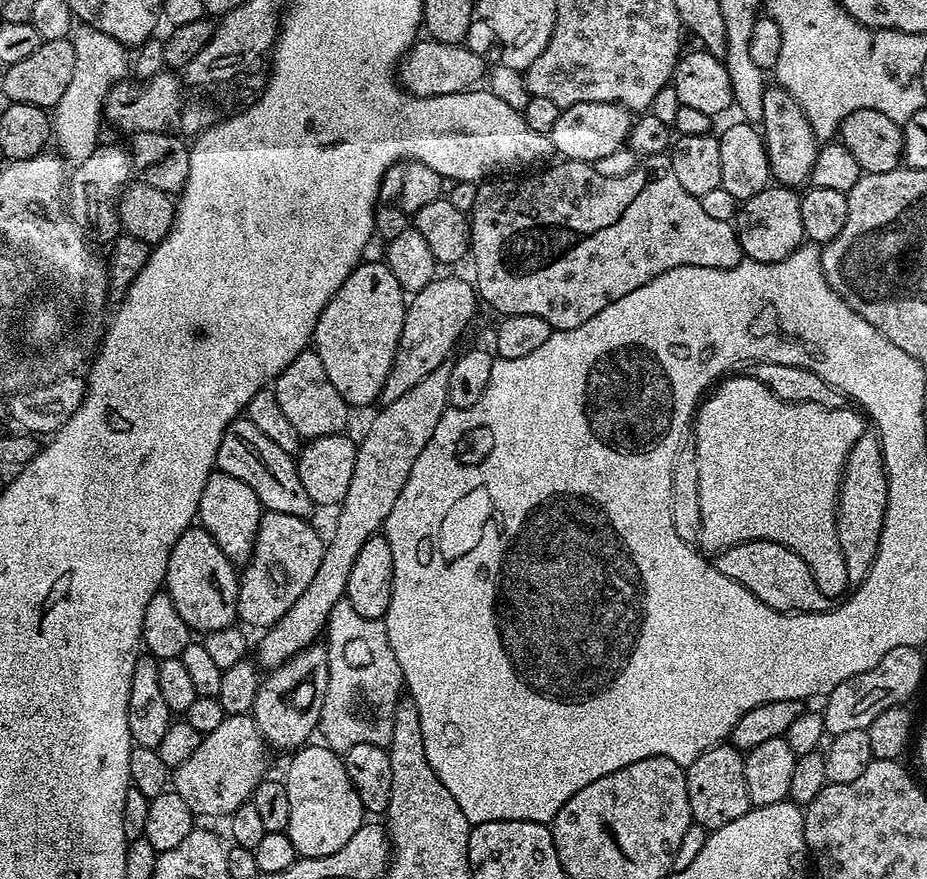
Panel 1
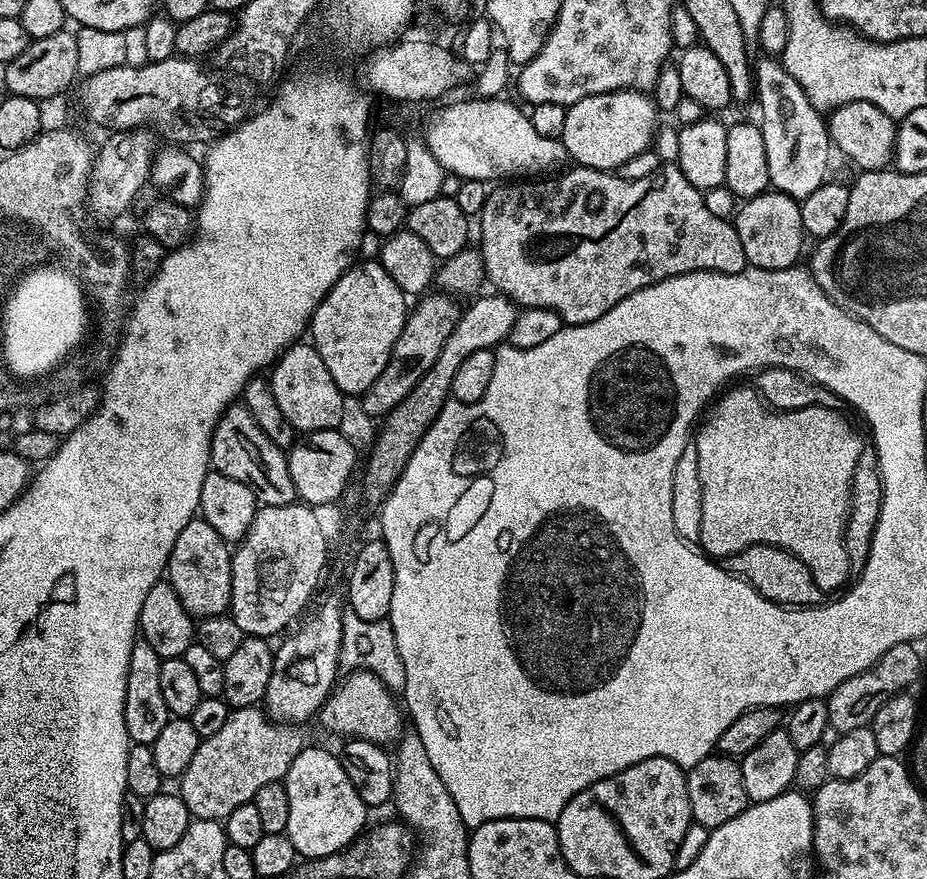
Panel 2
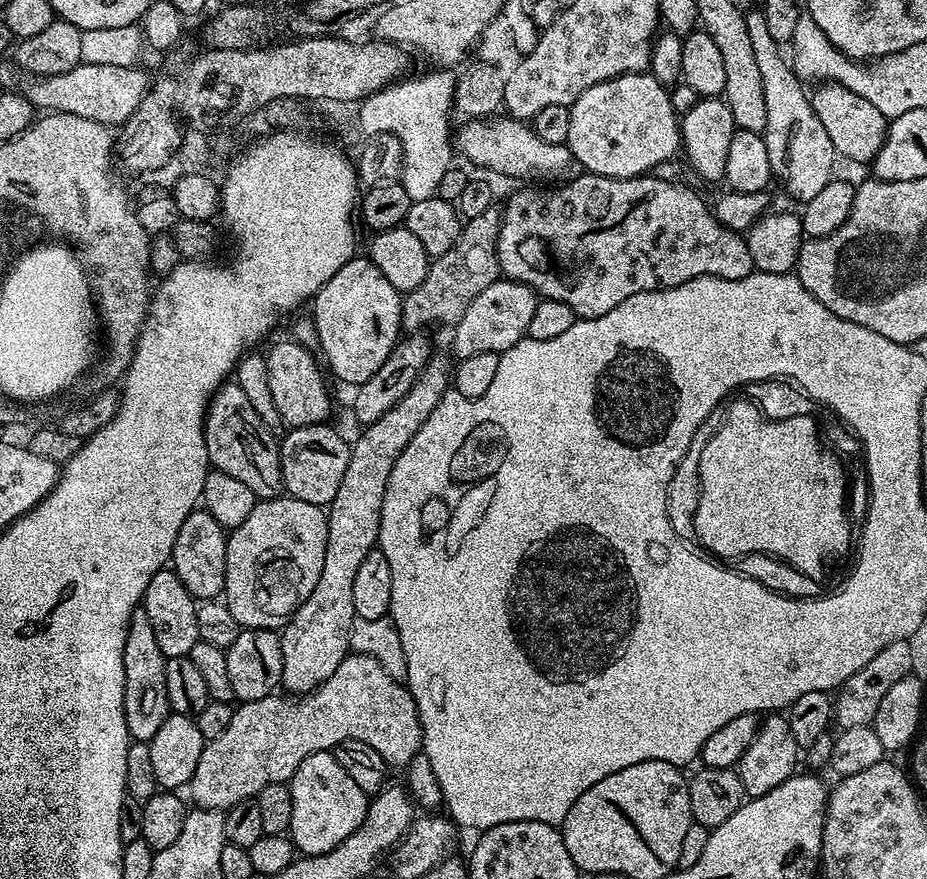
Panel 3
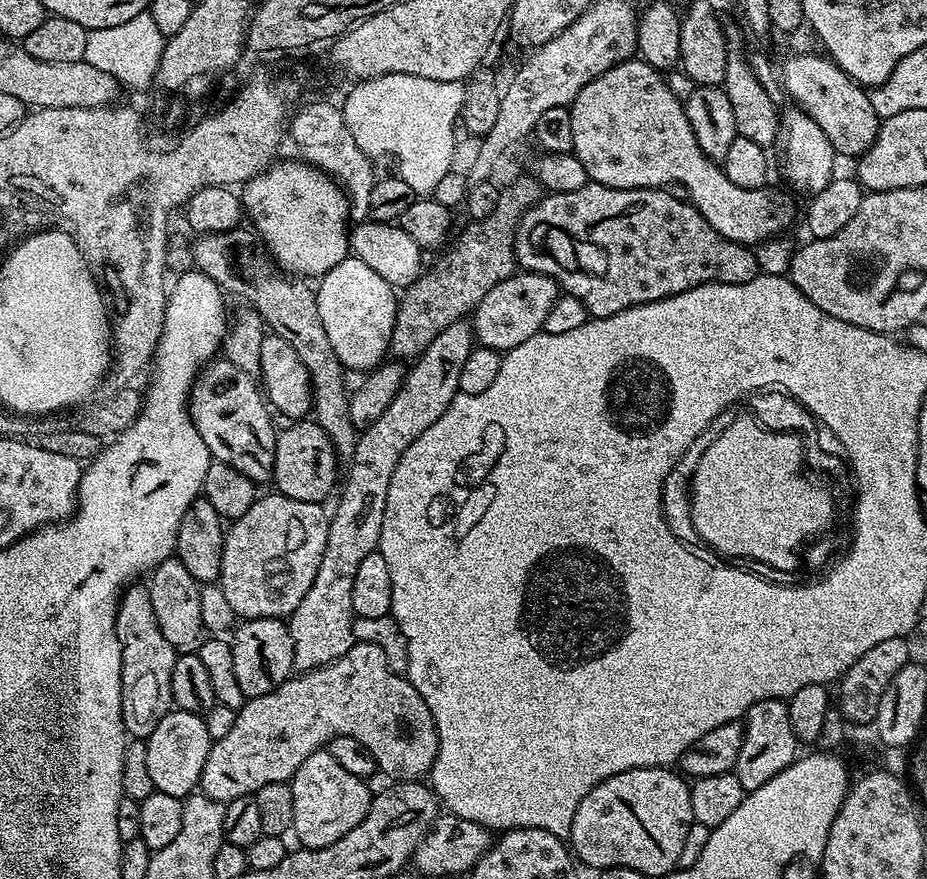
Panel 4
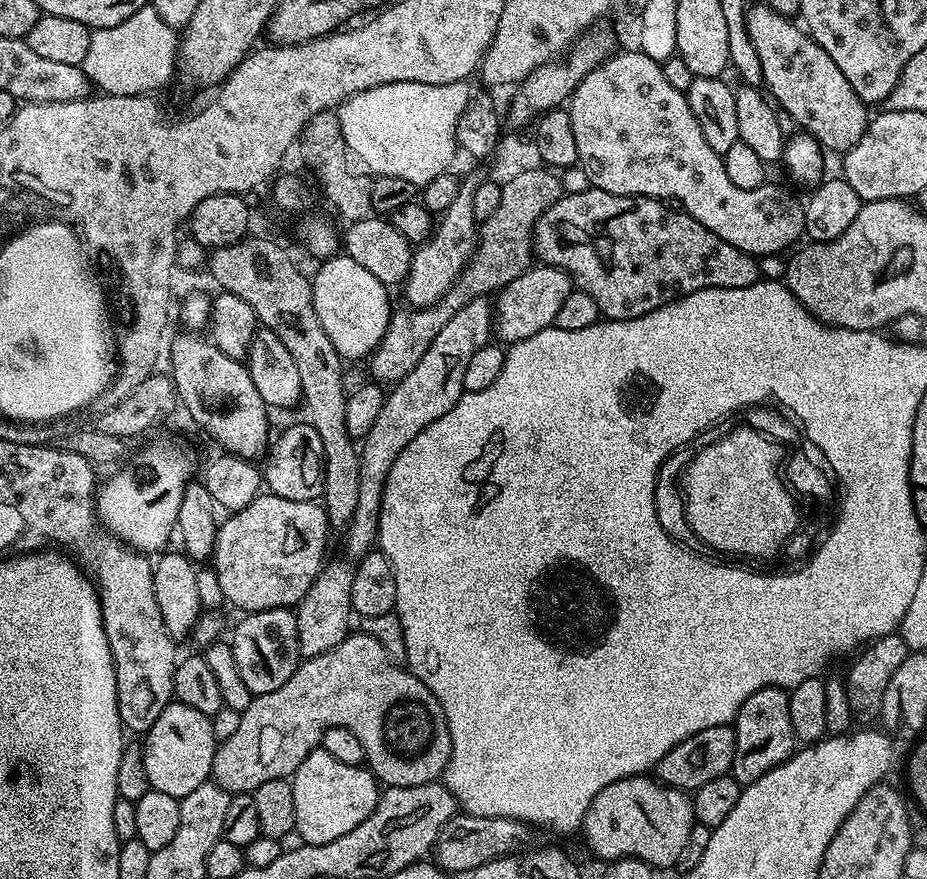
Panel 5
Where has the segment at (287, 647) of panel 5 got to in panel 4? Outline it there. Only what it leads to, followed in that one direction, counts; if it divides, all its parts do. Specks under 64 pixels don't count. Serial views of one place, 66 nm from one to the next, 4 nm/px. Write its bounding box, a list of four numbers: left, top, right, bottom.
[230,619,294,697]

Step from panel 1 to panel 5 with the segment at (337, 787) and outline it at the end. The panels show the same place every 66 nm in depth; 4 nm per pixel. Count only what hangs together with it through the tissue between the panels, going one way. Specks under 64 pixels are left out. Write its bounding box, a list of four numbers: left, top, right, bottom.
[291,748,381,844]

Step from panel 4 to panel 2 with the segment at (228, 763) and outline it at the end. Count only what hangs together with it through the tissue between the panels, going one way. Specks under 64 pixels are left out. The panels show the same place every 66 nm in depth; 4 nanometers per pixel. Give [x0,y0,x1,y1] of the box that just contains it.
[178,670,406,822]

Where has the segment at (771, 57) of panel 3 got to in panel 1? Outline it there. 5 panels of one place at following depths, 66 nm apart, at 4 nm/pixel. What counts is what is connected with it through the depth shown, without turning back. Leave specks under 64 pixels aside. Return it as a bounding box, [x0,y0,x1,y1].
[761,86,819,188]

